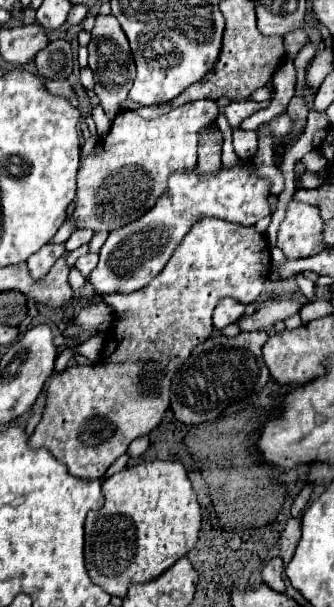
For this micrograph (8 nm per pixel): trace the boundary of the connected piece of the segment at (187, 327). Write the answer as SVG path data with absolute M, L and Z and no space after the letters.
M204 217L200 219L198 223L192 225L192 229L186 233L186 237L182 239L182 243L174 249L168 265L160 271L160 275L156 275L144 289L138 289L130 295L106 295L104 301L108 305L114 307L116 311L116 321L112 323L108 335L106 335L106 343L104 343L104 349L100 353L100 359L94 363L94 365L74 365L74 367L68 367L66 371L62 371L60 375L56 375L48 389L46 389L46 407L44 407L44 413L42 413L42 419L40 423L36 425L34 433L30 435L30 447L38 449L38 447L48 447L48 451L52 451L52 455L56 455L56 459L60 459L62 463L66 463L68 471L76 477L84 477L84 479L100 479L106 469L120 457L126 453L128 445L142 437L142 435L150 435L162 421L164 413L170 409L170 387L172 387L172 381L178 373L178 369L182 367L182 363L190 357L192 349L200 343L204 343L210 333L212 333L212 311L216 307L216 303L224 297L232 297L234 301L244 301L244 305L256 301L260 297L260 293L264 291L264 281L268 279L268 273L270 273L270 249L268 249L268 243L266 243L266 237L260 235L254 227L244 227L244 225L238 225L238 223L228 223L224 219L218 219L218 217Z

